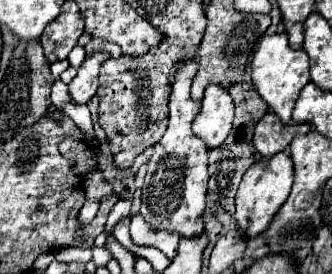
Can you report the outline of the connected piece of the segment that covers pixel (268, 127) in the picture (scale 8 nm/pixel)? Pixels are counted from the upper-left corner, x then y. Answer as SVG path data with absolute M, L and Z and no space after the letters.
M267 112L255 126L253 144L261 156L273 156L287 150L297 134L307 134L309 130L311 124L283 124L279 116Z

